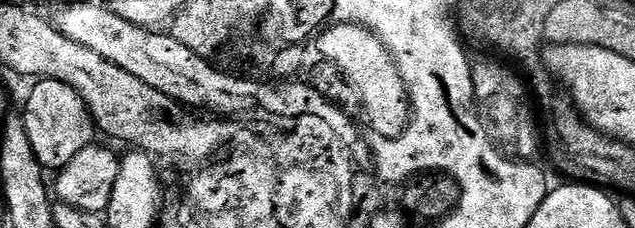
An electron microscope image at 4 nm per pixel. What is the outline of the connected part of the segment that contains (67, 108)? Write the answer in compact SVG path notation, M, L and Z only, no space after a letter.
M42 79L32 86L33 92L25 103L25 111L23 110L27 137L42 168L56 173L68 165L75 153L83 153L83 149L91 146L94 142L95 124L89 116L87 105L79 97L79 93L71 89L71 85L63 85L63 81Z

